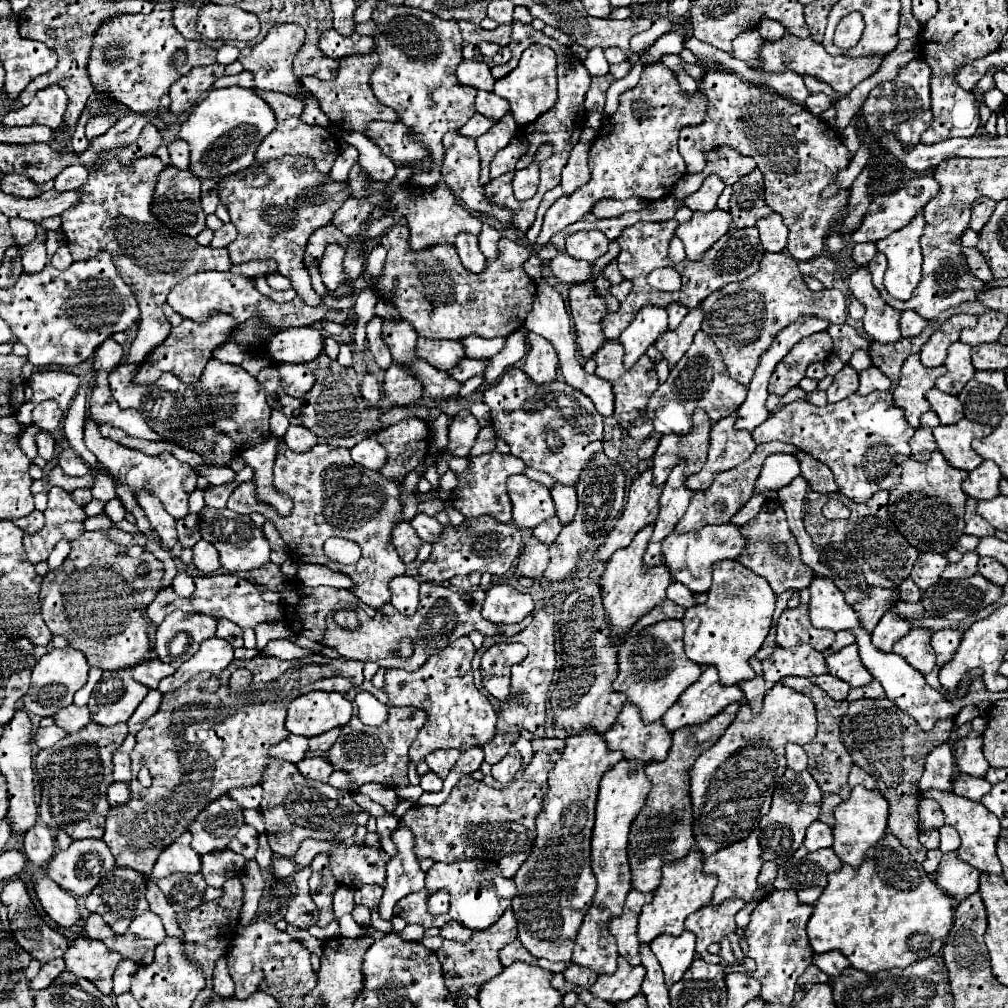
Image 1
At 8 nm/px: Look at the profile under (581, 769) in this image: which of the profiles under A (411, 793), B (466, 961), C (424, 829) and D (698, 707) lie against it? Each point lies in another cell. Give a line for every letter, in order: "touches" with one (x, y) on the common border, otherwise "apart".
A: apart
B: touches (515, 921)
C: touches (541, 808)
D: apart

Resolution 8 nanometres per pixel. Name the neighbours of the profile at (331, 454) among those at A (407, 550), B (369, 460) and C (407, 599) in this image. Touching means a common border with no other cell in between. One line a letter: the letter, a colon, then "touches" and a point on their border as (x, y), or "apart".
A: touches (393, 544)
B: touches (359, 464)
C: touches (388, 585)

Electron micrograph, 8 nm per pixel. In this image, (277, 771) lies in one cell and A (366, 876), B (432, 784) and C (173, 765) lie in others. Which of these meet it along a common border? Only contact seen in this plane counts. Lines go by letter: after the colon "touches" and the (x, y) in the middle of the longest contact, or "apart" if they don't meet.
A: touches (314, 839)
B: apart
C: touches (264, 771)

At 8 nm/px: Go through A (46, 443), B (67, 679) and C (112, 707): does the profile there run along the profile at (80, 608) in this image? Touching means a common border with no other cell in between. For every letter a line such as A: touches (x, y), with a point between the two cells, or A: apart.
A: apart
B: touches (81, 653)
C: touches (118, 671)

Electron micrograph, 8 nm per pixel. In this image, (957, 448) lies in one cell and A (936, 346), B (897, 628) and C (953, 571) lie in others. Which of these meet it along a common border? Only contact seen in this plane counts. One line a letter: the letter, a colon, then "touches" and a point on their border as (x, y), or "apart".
A: apart
B: apart
C: apart

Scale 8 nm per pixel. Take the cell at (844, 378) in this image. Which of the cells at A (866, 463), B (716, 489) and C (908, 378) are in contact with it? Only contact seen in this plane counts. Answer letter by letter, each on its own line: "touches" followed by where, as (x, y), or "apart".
A: touches (843, 398)
B: apart
C: apart

